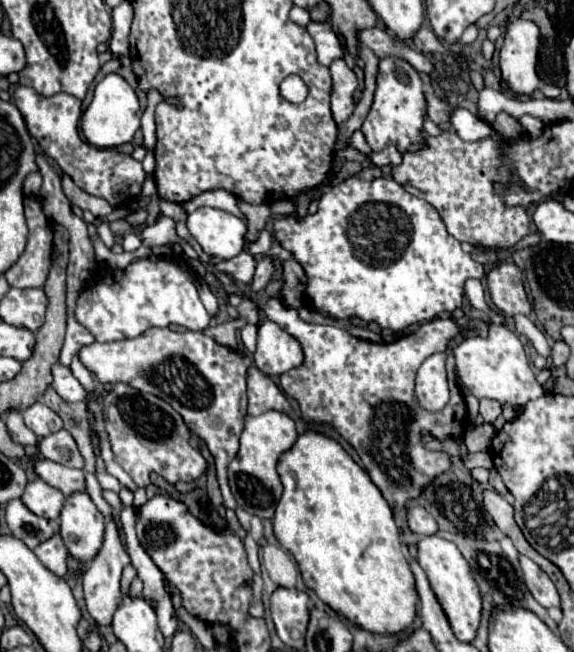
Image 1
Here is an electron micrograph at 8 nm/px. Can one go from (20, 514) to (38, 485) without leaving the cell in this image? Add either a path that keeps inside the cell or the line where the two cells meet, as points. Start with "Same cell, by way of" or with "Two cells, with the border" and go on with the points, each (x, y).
Two cells, with the border (21, 498), (22, 503), (32, 513), (52, 521), (58, 521)

